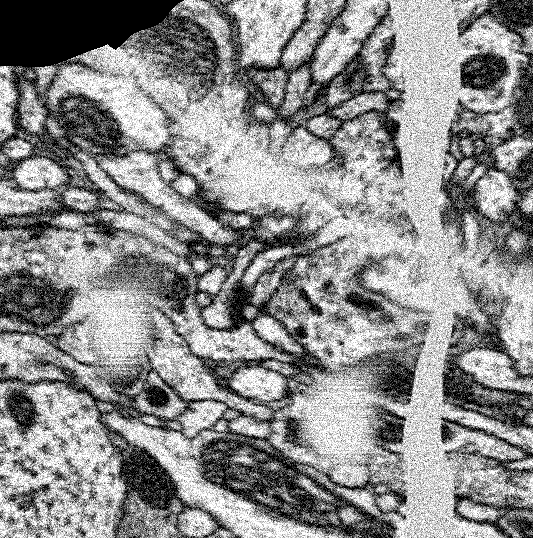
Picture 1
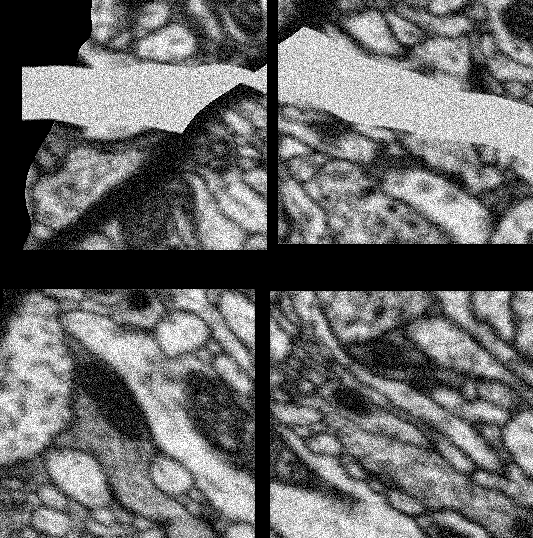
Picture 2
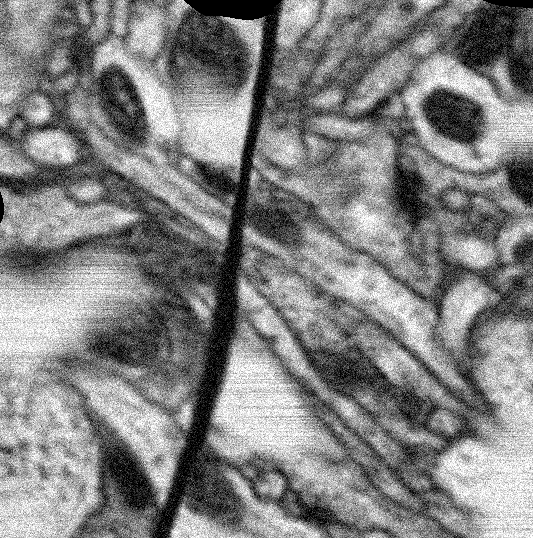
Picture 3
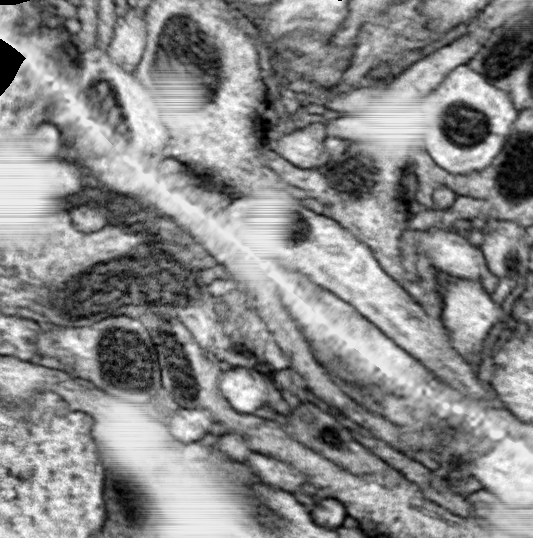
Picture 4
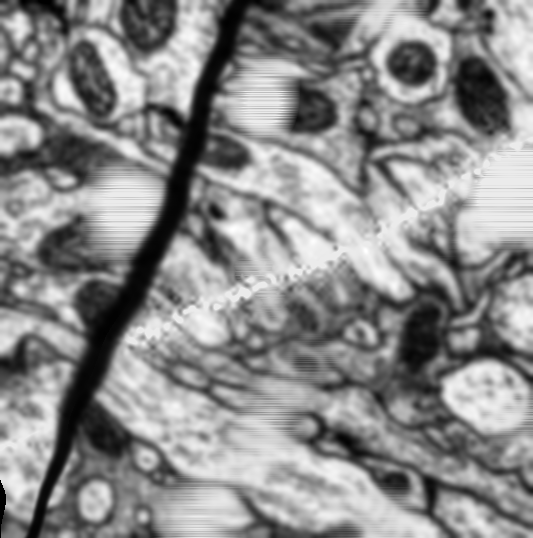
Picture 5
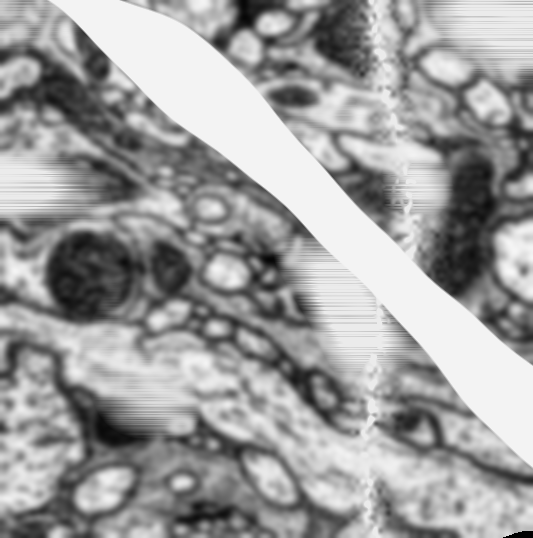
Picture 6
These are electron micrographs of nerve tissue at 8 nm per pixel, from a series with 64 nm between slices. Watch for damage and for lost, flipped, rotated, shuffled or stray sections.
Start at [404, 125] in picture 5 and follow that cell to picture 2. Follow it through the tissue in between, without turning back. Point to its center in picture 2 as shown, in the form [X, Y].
[514, 88]

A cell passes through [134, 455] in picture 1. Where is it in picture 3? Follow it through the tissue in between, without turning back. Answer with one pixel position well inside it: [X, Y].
[131, 506]

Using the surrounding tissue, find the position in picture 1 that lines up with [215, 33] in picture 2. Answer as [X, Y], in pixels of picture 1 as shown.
[77, 162]

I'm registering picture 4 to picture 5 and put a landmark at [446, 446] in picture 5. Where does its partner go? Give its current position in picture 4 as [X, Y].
[472, 518]

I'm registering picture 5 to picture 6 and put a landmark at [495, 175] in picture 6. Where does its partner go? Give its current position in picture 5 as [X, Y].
[447, 314]

